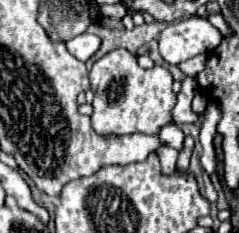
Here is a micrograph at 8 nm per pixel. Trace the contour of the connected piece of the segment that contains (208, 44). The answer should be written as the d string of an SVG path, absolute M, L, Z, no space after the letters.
M192 16L180 22L170 24L160 34L160 54L162 58L178 66L180 62L186 62L192 56L212 52L222 42L220 30L216 30L206 18Z

